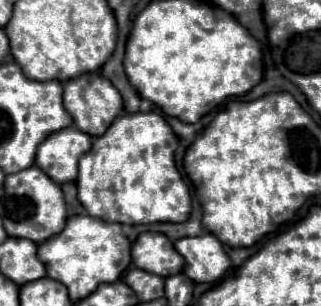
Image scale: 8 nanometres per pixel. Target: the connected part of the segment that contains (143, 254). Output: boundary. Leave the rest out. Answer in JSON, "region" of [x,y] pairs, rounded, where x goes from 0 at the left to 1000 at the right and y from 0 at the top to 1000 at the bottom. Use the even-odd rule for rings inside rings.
{"region":[[[436,761],[411,801],[411,859],[461,892],[523,905],[567,886],[567,840],[505,761]]]}

